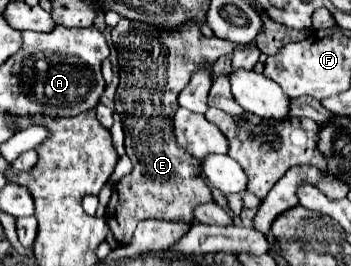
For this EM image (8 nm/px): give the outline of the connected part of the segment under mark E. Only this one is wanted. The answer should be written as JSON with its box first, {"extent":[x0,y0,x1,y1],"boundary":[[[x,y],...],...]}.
{"extent":[106,19,246,245],"boundary":[[[120,19],[120,23],[112,29],[112,41],[118,51],[120,61],[120,85],[116,93],[116,111],[122,115],[124,133],[126,133],[126,153],[132,159],[132,173],[126,175],[112,191],[112,199],[106,207],[106,221],[110,231],[114,233],[120,245],[128,245],[132,233],[142,219],[166,219],[166,221],[194,221],[194,207],[200,203],[212,201],[210,189],[202,179],[200,161],[186,153],[180,145],[174,143],[174,113],[178,105],[178,93],[188,85],[194,69],[202,67],[202,63],[212,63],[222,55],[234,53],[234,49],[244,49],[246,45],[234,45],[226,39],[204,37],[200,33],[200,25],[186,23],[176,31],[160,31],[152,25],[130,23],[128,19]]]}

